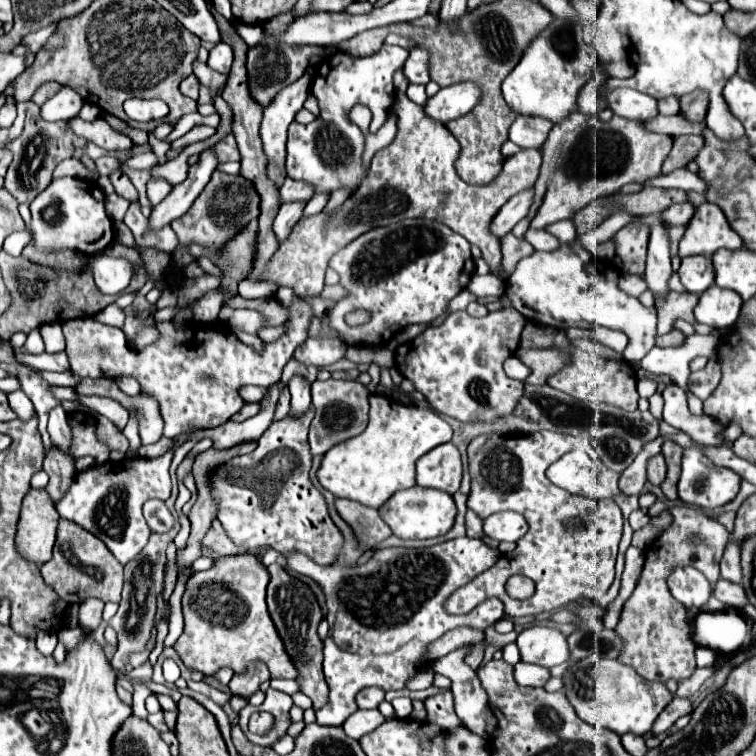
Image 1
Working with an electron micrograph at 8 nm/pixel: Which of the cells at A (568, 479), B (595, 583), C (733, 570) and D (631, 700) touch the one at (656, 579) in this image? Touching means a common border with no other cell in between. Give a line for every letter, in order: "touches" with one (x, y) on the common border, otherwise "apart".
A: apart
B: apart
C: touches (722, 557)
D: touches (640, 674)

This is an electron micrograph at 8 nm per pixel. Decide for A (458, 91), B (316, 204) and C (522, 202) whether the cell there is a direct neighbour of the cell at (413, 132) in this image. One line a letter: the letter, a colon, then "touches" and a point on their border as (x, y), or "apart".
A: touches (431, 118)
B: touches (312, 214)
C: touches (500, 208)

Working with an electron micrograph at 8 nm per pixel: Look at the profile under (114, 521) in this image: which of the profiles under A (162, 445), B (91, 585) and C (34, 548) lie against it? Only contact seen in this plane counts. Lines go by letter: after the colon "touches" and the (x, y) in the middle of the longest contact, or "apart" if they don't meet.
A: touches (154, 458)
B: touches (94, 536)
C: touches (57, 511)

